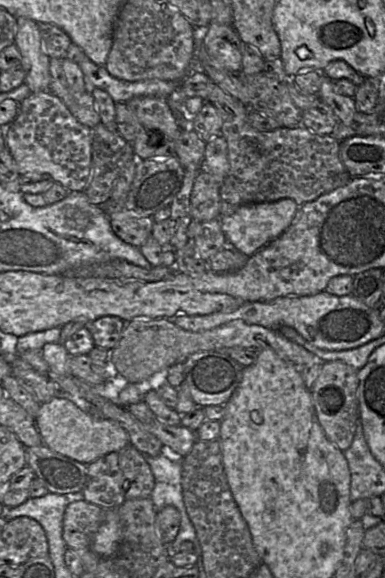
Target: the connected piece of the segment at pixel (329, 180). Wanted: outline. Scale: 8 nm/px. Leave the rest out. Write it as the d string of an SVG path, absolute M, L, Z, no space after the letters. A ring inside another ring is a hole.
M214 84L208 102L211 103L222 118L220 135L228 145L230 168L223 183L220 185L220 216L229 216L240 206L250 203L275 202L280 199L293 199L298 206L313 201L319 196L345 186L352 176L340 159L340 141L330 135L319 135L303 127L278 128L271 131L258 131L247 121L249 108L241 101L226 93Z

